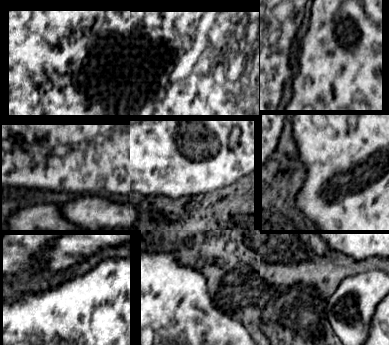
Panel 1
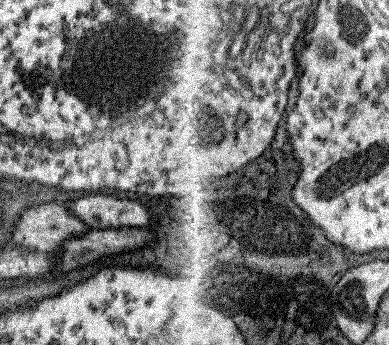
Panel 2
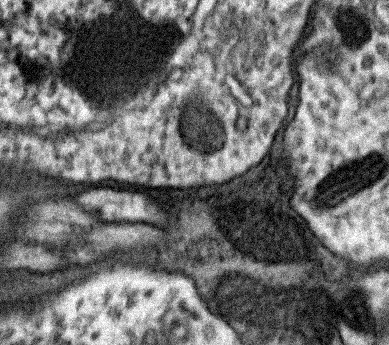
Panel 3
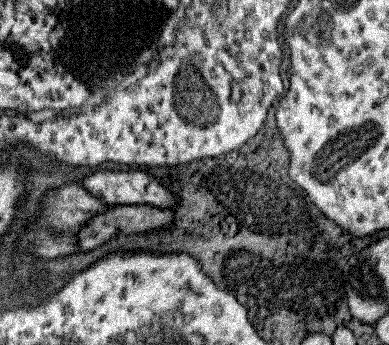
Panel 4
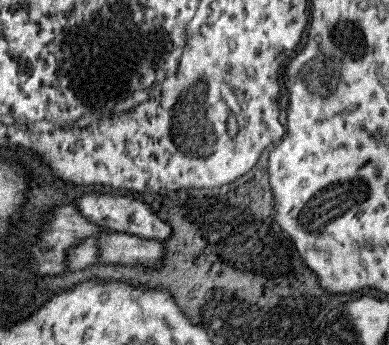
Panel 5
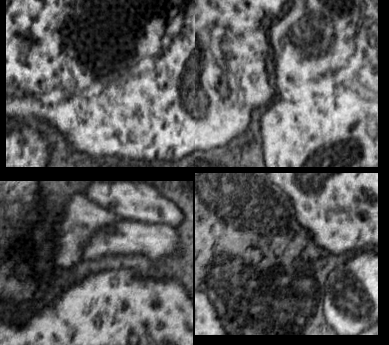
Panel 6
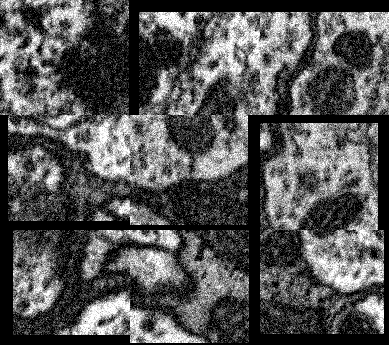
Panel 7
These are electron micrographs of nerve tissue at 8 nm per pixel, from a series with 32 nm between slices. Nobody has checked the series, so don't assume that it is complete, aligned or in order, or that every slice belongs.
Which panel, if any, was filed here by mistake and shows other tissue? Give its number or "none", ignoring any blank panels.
none

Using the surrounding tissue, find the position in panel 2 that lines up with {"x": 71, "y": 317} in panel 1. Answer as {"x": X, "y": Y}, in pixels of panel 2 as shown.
{"x": 69, "y": 319}

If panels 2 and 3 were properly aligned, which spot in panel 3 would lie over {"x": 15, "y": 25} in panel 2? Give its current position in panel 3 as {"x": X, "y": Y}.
{"x": 15, "y": 18}

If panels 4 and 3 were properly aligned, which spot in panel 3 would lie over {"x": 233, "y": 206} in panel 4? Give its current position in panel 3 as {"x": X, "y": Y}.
{"x": 232, "y": 232}

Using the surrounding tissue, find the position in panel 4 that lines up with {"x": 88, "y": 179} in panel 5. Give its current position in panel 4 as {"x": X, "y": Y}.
{"x": 97, "y": 159}

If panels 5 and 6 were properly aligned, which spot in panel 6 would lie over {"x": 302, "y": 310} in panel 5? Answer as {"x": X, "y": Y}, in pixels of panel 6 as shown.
{"x": 303, "y": 266}

